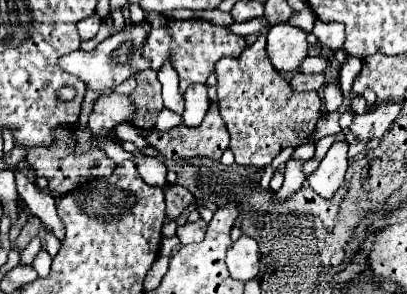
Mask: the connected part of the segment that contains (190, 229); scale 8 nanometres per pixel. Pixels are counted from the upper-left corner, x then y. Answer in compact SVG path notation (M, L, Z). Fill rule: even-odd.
M198 219L196 223L184 223L184 225L180 225L178 231L176 231L176 235L178 235L178 239L180 239L180 245L200 243L200 241L204 241L206 229L208 229L206 221Z

